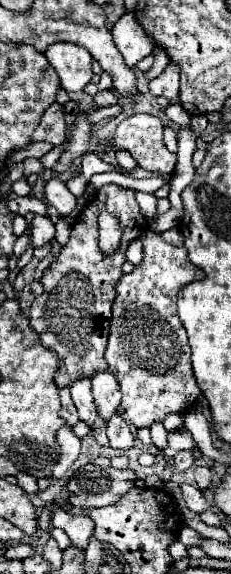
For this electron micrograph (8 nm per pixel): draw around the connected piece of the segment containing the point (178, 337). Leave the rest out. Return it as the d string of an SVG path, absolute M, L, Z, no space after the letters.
M147 231L143 235L143 263L135 267L133 273L123 275L117 285L117 299L113 305L113 317L111 317L111 333L109 333L109 345L105 351L105 359L109 363L111 373L119 381L119 389L123 393L121 409L125 417L135 427L151 427L155 421L163 421L167 413L185 413L201 395L201 389L197 387L193 369L191 369L191 351L187 343L187 333L183 329L183 323L177 317L177 293L181 287L203 279L203 271L195 267L185 247L175 247L167 243L159 233Z

